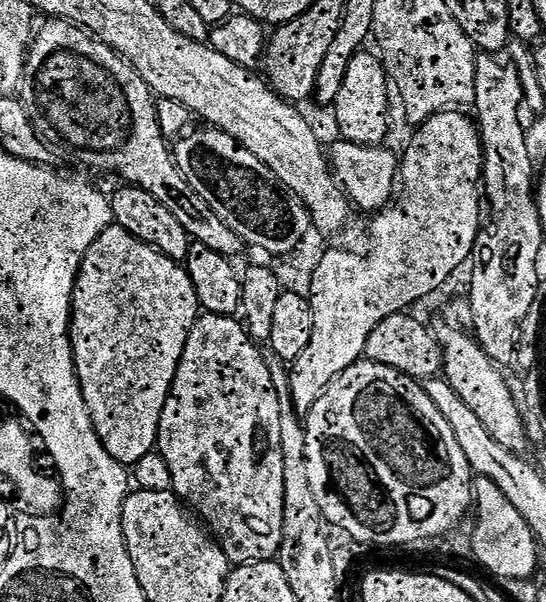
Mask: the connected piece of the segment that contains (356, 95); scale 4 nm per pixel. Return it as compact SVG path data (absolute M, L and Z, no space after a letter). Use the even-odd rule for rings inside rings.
M361 50L350 58L350 66L346 66L346 78L342 81L342 90L338 90L338 98L334 105L336 112L336 124L340 127L339 135L343 139L355 144L371 144L380 146L385 143L388 136L388 92L390 93L390 81L384 70L384 62L375 51Z

